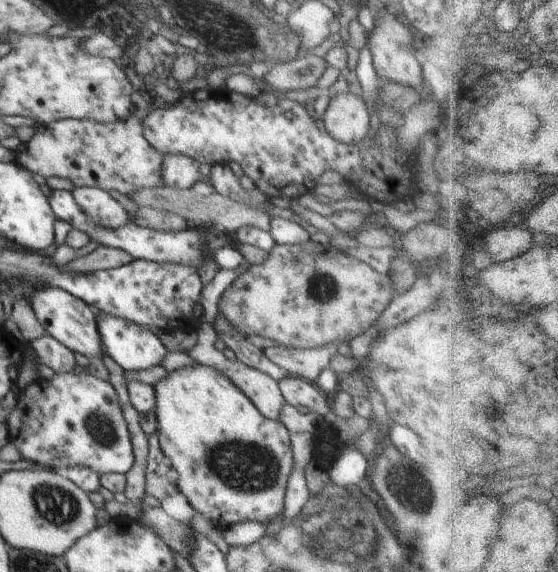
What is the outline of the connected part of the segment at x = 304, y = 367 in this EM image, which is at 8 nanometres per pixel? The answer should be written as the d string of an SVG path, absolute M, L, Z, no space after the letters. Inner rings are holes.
M340 343L318 346L313 349L286 348L276 345L264 349L266 357L276 365L287 369L292 377L299 377L309 382L318 382L320 373L329 368L330 361L337 355Z

